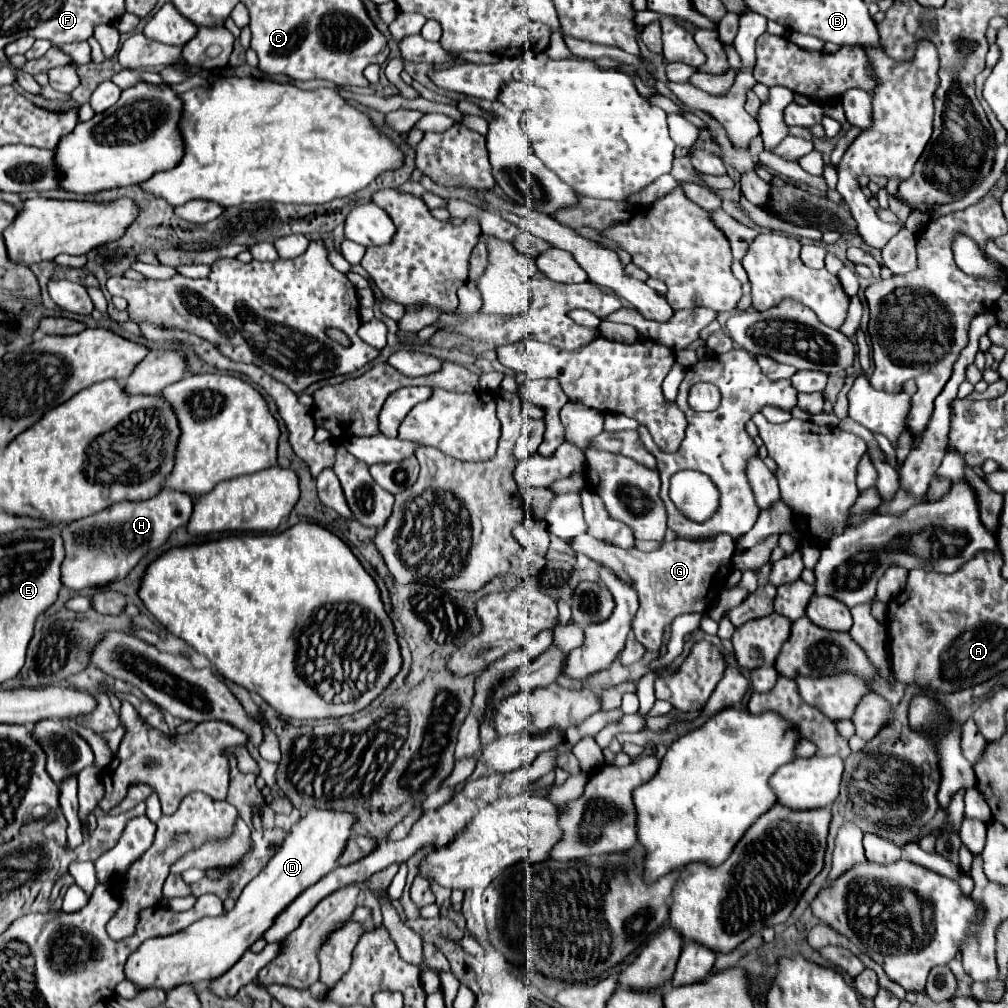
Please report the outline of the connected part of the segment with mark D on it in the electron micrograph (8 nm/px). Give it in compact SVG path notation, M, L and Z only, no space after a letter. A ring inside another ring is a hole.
M310 808L310 812L292 826L284 844L270 858L264 870L242 890L236 906L230 912L216 918L202 918L182 932L142 942L140 948L130 954L124 966L126 980L130 980L138 990L160 988L168 992L180 984L198 986L222 976L240 960L252 942L256 942L264 930L270 928L282 908L286 908L300 892L336 868L348 838L354 834L356 820L358 818L352 812Z

